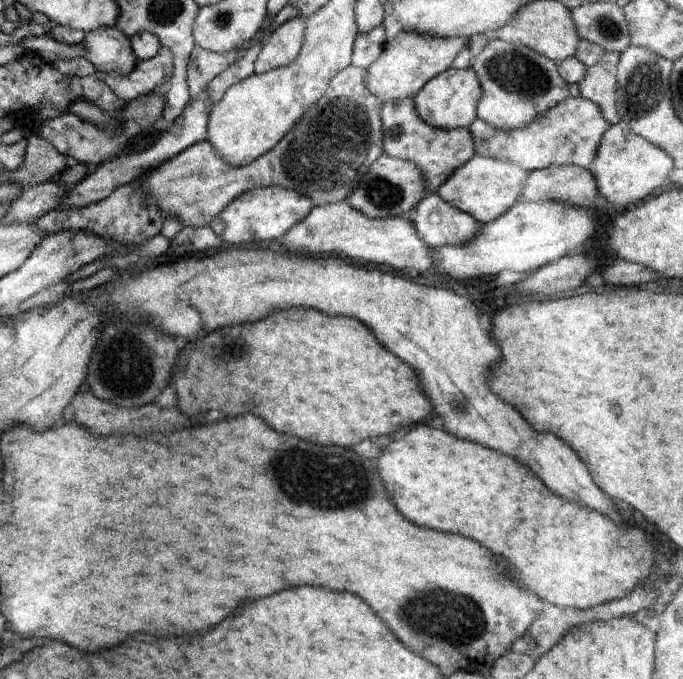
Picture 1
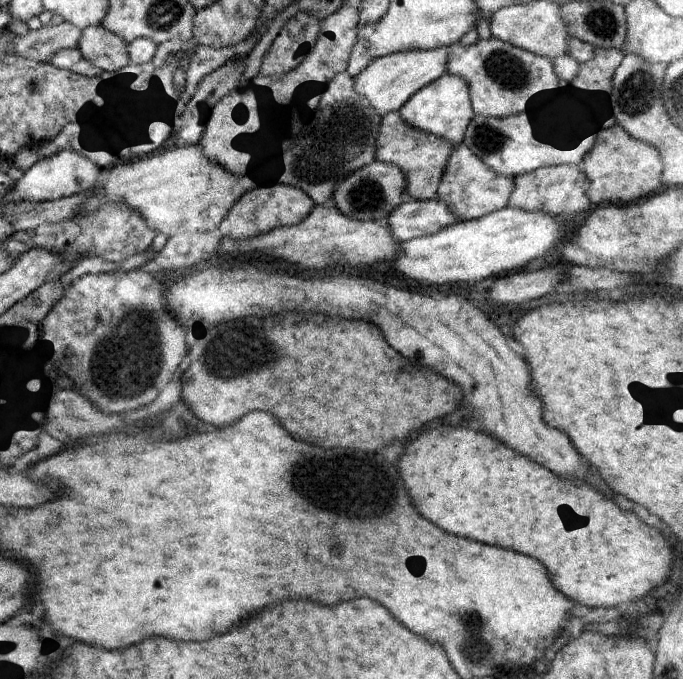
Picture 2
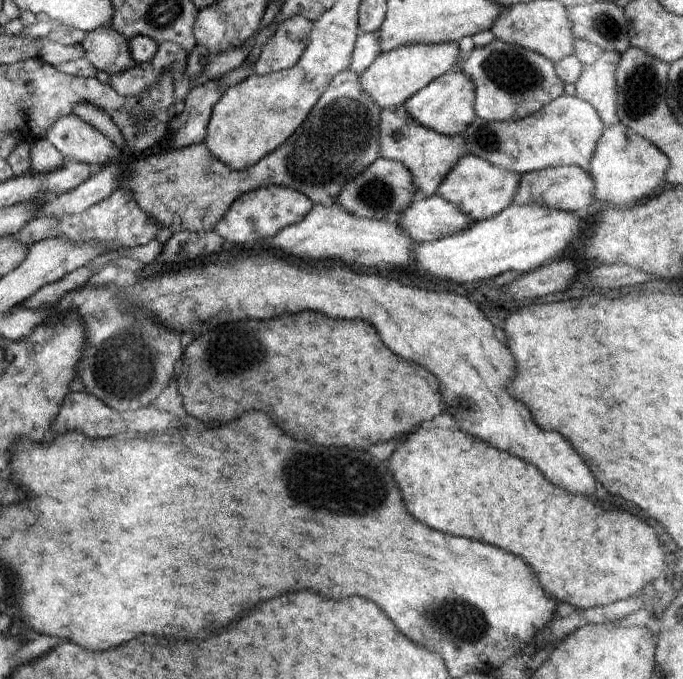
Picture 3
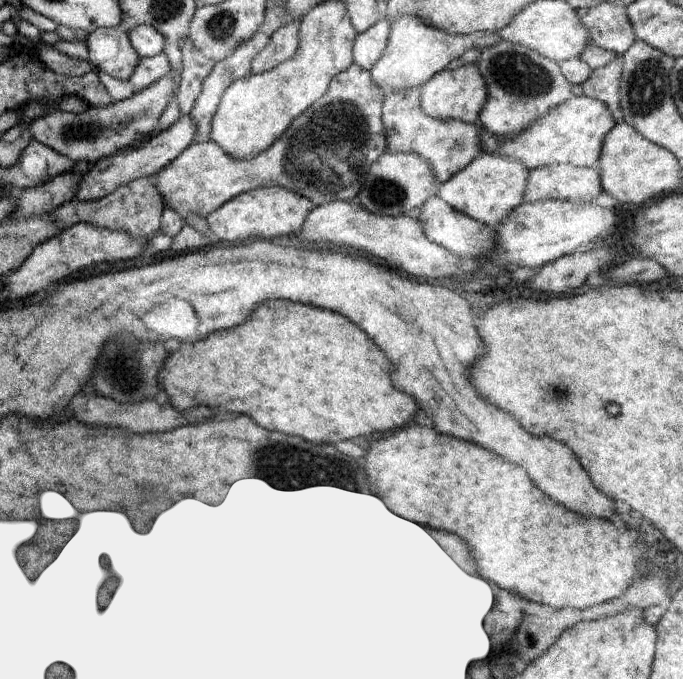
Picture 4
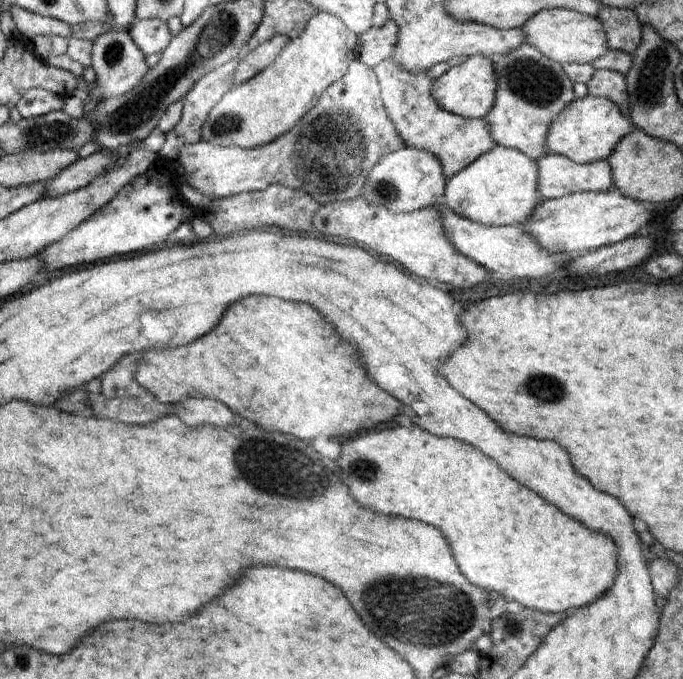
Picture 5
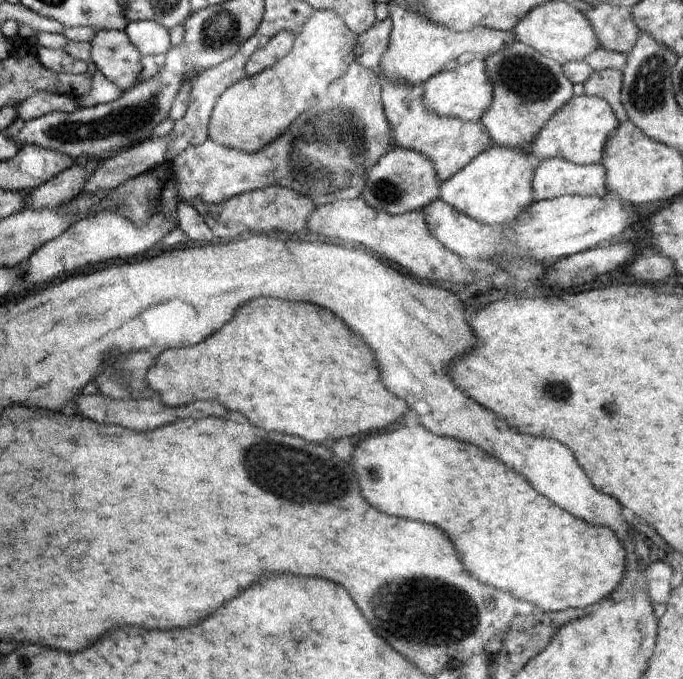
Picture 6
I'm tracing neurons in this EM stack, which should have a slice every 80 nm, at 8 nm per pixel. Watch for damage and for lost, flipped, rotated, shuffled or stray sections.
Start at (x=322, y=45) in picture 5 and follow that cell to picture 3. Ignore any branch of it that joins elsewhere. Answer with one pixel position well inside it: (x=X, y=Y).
(x=257, y=115)

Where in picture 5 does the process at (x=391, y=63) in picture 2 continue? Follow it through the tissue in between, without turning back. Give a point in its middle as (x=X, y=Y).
(x=427, y=35)

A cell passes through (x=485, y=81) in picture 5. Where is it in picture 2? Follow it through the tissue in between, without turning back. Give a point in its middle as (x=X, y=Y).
(x=444, y=108)

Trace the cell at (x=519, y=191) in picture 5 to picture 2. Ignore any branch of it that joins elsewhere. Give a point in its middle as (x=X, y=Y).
(x=473, y=190)

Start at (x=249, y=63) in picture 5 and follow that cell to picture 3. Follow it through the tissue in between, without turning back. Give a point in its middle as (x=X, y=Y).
(x=284, y=50)

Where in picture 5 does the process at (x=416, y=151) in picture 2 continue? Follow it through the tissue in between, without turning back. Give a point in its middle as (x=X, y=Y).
(x=457, y=142)

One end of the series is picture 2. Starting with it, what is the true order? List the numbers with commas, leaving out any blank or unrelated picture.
2, 3, 1, 4, 6, 5

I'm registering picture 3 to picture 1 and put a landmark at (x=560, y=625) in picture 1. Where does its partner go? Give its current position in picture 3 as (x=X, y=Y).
(x=560, y=625)

